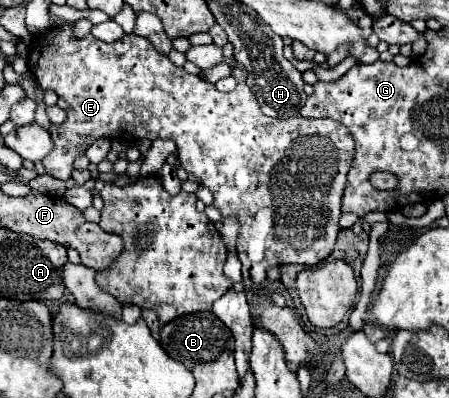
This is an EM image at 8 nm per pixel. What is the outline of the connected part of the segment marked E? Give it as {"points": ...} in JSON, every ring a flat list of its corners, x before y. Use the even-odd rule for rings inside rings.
{"points":[[73,25,53,27,31,49,29,71,41,89,53,89,69,103,67,119,61,125,51,123,47,129,55,147,43,159,43,165,51,177,69,181,73,161,85,155,87,147,99,137,133,137,129,141,171,139,177,145,177,157,183,169,193,173,213,193,213,205,221,215,237,217,241,225,237,253,255,283,267,279,267,267,285,263,313,267,331,255,341,229,339,217,347,171,355,155,353,137,339,121,305,117,271,119,261,113,255,95,245,83,239,83,231,93,219,93,213,83,189,75,183,67,175,67,167,55,155,51,147,39,137,35,123,35,121,41,103,43,93,35,73,39]]}

